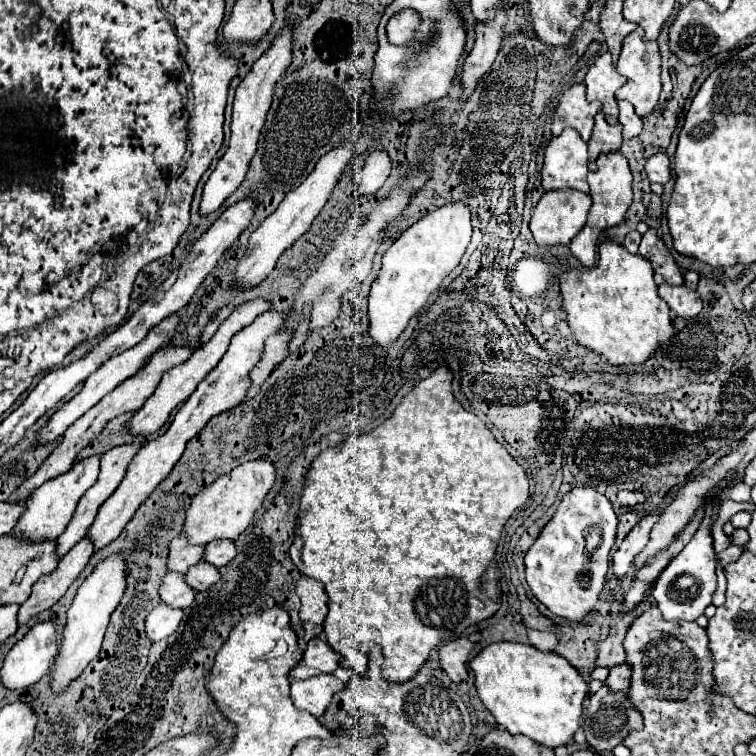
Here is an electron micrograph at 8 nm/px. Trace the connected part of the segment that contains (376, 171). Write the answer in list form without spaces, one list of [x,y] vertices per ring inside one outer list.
[[[374,150],[360,170],[354,170],[354,182],[360,194],[376,192],[382,188],[390,174],[390,158],[384,150]]]

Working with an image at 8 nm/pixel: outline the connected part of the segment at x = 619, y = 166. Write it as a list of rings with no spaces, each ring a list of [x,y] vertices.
[[[600,154],[596,164],[598,164],[596,172],[588,174],[590,196],[592,196],[592,208],[588,214],[588,222],[580,230],[580,234],[576,234],[576,238],[572,238],[572,244],[570,244],[572,254],[582,264],[588,264],[588,266],[594,266],[594,262],[596,262],[596,244],[598,244],[600,234],[612,226],[618,226],[622,222],[628,206],[632,204],[632,174],[630,174],[626,158],[622,154]]]

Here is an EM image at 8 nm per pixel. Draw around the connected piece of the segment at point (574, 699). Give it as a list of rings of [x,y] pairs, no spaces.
[[[498,642],[486,646],[472,662],[476,690],[496,722],[510,734],[524,734],[548,748],[566,746],[580,728],[588,684],[560,654],[540,652],[530,644]]]

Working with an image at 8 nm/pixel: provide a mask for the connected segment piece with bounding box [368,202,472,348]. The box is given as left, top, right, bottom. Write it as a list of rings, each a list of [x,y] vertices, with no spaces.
[[[456,202],[420,218],[386,250],[382,268],[368,296],[368,334],[378,346],[390,348],[396,342],[396,338],[406,330],[410,318],[426,306],[430,294],[436,292],[444,278],[460,264],[460,258],[470,244],[470,236],[470,210],[464,202]]]

